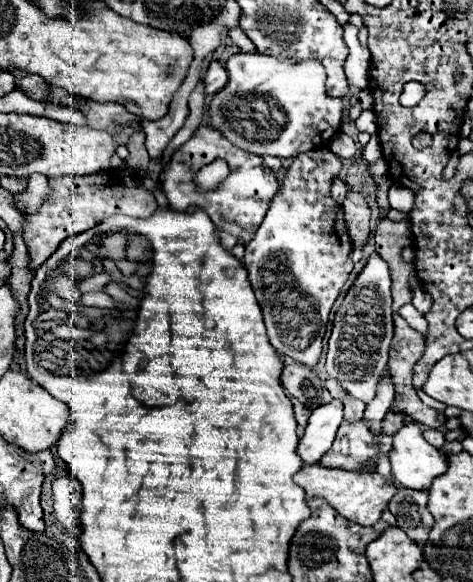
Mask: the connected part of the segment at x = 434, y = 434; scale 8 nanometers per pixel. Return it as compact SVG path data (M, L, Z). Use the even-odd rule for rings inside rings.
M427 429L427 431L423 431L423 437L437 449L441 449L445 443L443 431L439 431L439 429Z

